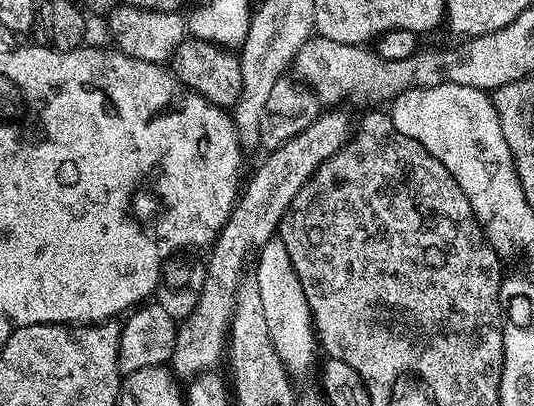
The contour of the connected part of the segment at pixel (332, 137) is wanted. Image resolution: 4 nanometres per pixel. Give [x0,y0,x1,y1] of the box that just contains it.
[169,107,353,383]

